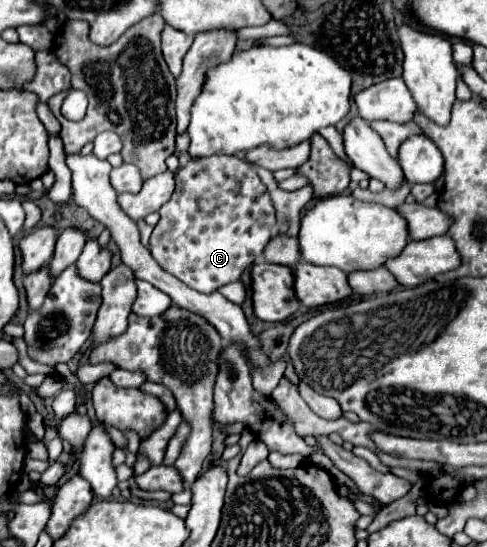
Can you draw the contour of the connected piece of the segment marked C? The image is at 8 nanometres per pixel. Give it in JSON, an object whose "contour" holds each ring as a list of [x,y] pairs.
{"contour":[[[208,156],[206,160],[190,160],[176,172],[176,190],[158,212],[160,222],[150,238],[152,258],[168,274],[206,294],[216,292],[224,284],[240,280],[242,272],[260,258],[268,240],[274,236],[276,226],[276,210],[266,186],[250,164],[234,156]]]}

